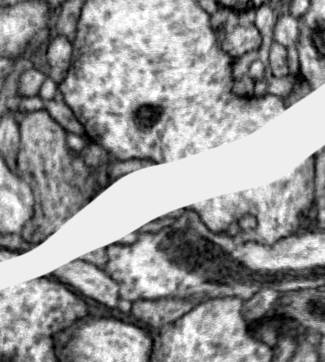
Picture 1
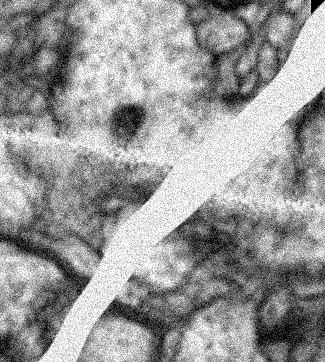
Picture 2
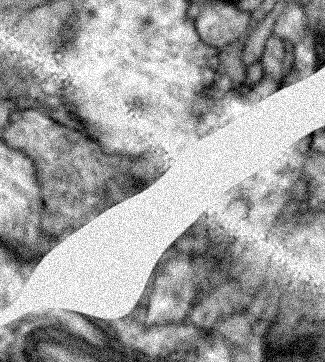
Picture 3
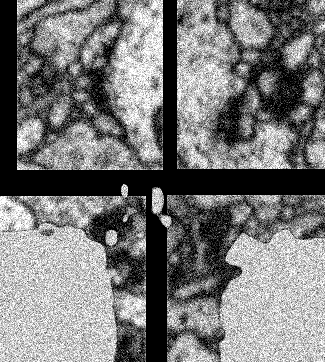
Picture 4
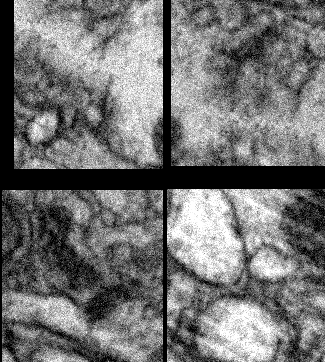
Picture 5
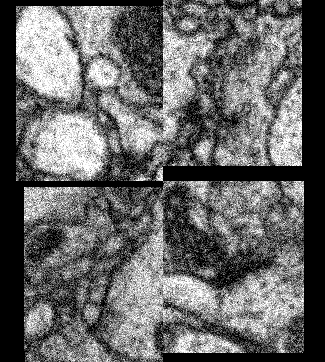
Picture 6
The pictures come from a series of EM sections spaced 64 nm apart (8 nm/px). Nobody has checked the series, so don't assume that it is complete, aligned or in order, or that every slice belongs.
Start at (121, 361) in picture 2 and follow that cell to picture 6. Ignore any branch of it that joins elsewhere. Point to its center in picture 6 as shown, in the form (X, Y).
(55, 142)

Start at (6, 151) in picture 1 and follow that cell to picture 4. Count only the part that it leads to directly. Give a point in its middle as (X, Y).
(24, 140)

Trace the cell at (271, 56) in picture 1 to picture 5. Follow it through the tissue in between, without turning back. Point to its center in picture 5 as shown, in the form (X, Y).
(300, 70)

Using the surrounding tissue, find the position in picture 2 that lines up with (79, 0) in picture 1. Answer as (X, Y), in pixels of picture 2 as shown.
(64, 4)

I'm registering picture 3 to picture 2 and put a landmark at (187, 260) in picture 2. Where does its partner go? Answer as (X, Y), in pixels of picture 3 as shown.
(190, 285)

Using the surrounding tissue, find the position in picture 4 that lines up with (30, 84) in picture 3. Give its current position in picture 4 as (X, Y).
(57, 95)

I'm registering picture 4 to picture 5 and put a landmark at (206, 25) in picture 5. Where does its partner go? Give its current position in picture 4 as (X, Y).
(225, 28)

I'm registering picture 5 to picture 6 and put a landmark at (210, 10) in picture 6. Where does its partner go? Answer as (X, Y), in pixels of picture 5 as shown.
(225, 1)

